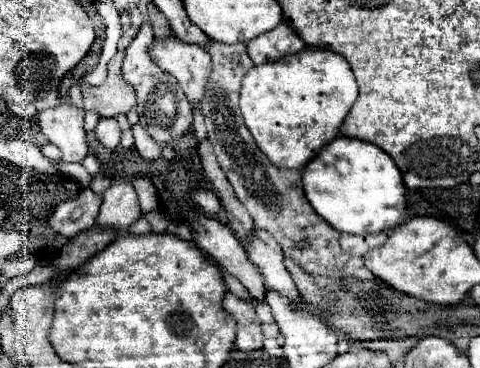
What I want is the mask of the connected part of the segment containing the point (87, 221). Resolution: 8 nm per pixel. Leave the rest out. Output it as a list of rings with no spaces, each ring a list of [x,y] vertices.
[[[83,188],[77,198],[65,200],[55,208],[53,216],[49,218],[49,224],[57,234],[71,240],[81,232],[93,228],[99,206],[101,206],[101,196],[93,194],[91,188]]]

